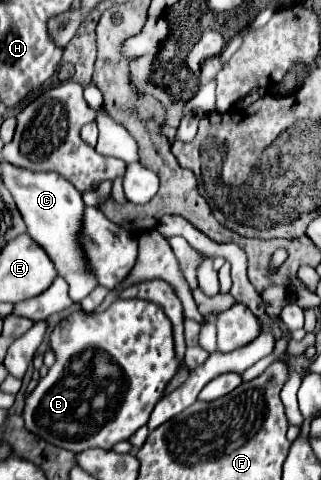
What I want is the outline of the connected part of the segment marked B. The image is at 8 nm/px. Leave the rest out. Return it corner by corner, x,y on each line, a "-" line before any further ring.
116,299
98,315
84,311
72,313
52,331
50,341
58,359
48,375
40,379
36,389
26,395
22,417
30,433
74,453
90,447
112,449
114,443
134,435
146,425
154,405
162,399
170,377
174,377
178,369
170,319
158,305
142,299

